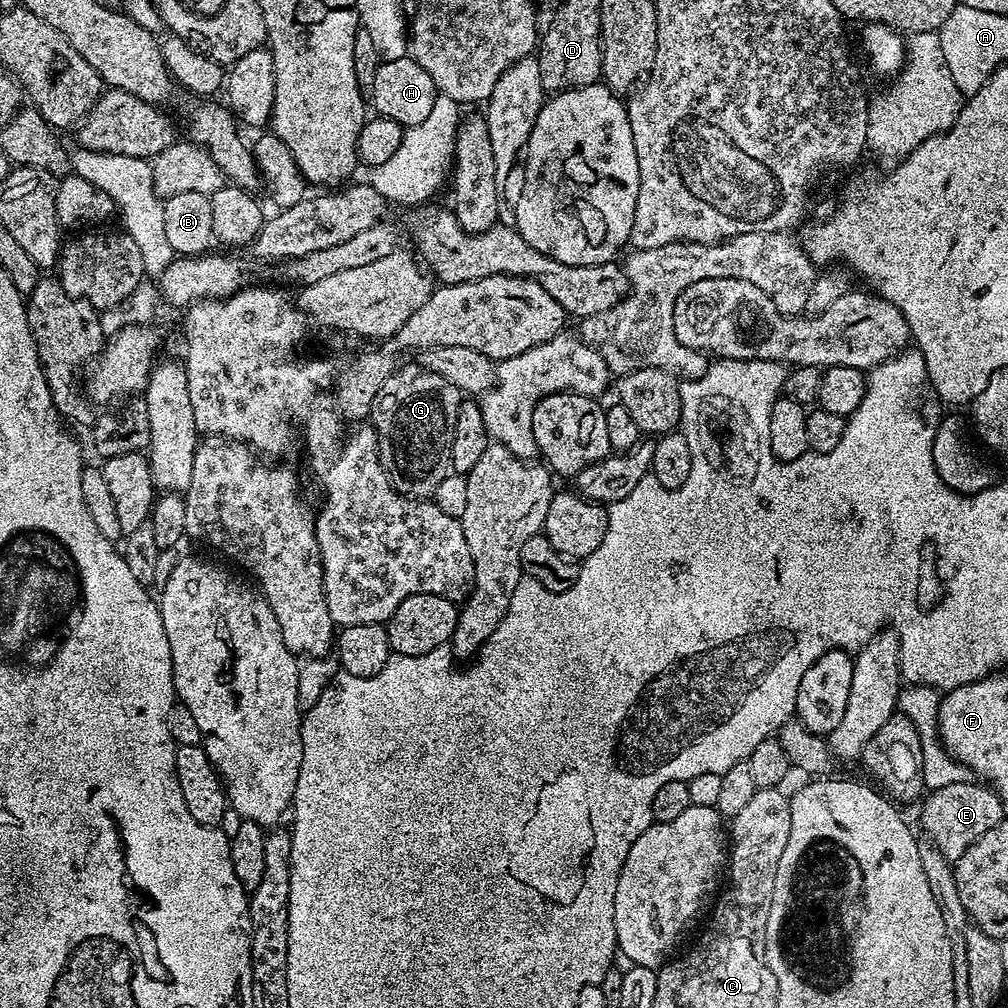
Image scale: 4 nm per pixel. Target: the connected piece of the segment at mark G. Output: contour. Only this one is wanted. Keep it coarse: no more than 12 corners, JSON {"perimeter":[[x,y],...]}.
{"perimeter":[[416,362],[372,403],[380,465],[401,496],[450,475],[461,399]]}

